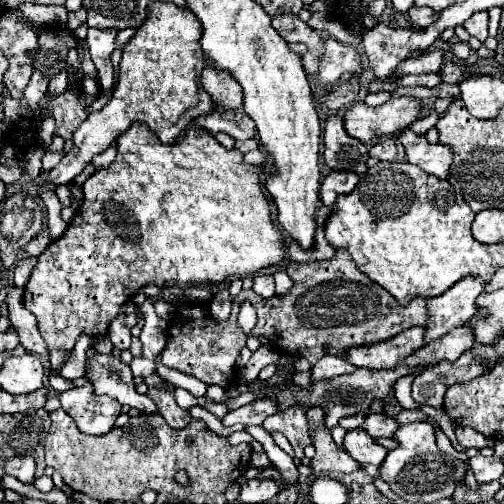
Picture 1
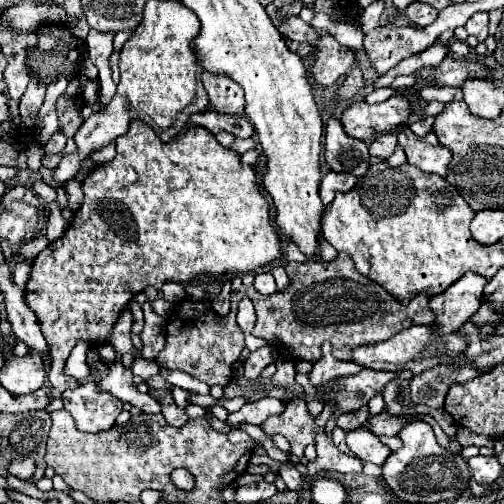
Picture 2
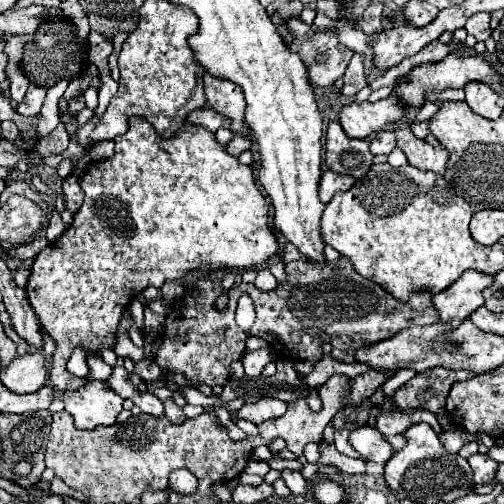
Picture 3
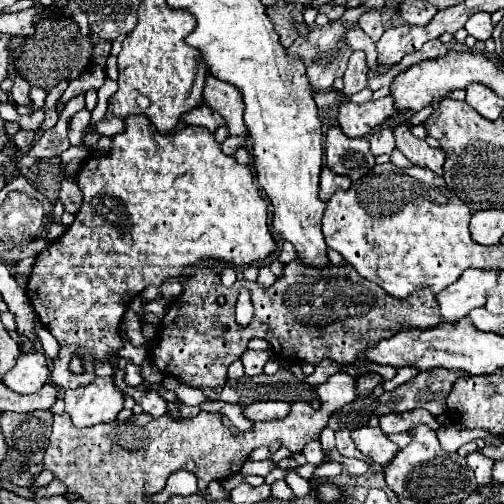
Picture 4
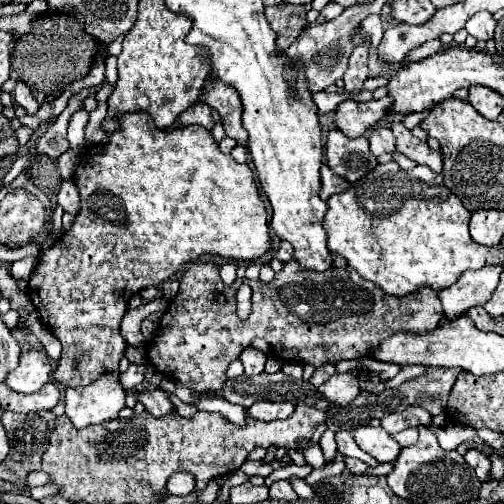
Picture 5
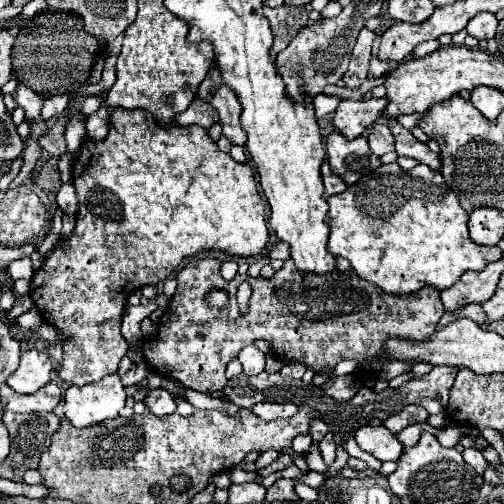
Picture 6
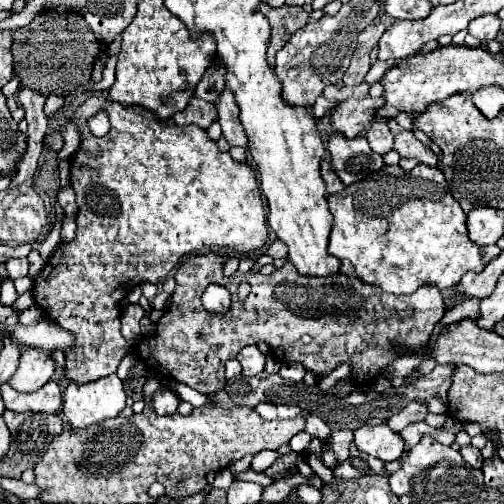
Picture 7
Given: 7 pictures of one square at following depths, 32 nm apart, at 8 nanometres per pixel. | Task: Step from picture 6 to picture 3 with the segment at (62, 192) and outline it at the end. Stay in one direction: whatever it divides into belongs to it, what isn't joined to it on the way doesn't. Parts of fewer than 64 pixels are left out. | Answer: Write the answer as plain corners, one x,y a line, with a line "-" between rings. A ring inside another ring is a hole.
70,176
70,180
64,180
62,190
64,190
64,198
66,198
66,208
70,212
78,212
78,208
82,206
82,200
84,200
84,192
78,184
78,178

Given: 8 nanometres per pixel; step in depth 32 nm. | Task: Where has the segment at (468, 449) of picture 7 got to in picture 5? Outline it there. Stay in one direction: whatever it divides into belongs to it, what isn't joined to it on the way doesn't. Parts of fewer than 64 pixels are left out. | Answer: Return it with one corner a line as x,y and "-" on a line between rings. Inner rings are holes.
468,450
468,454
464,456
466,458
466,462
474,468
474,472
476,472
476,478
480,480
480,482
488,482
488,472
490,472
490,460
488,460
488,456
484,456
482,452
478,452
478,450

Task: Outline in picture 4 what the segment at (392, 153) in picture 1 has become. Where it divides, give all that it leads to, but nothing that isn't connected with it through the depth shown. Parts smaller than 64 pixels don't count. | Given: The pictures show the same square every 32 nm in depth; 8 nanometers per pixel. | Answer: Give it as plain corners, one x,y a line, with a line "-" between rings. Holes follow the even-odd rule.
378,128
370,138
370,152
374,156
380,154
390,154
396,146
394,146
394,134
390,128

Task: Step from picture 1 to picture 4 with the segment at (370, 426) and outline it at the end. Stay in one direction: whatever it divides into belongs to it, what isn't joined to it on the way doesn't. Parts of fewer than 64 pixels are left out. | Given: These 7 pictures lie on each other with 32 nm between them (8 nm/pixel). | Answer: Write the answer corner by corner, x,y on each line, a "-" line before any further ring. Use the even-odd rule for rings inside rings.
408,410
408,412
394,412
394,414
384,414
378,418
380,420
380,430
384,434
396,434
396,432
406,432
414,428
416,424
428,424
432,430
440,430
440,424
430,412
424,410

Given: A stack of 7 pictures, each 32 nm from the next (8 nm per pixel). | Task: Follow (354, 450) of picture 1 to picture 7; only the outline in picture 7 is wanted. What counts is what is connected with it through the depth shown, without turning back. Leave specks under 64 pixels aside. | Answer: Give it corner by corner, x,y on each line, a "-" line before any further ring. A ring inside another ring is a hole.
386,424
378,426
362,426
354,432
354,442
358,450
380,458
382,462
398,460
404,452
404,440
392,432

